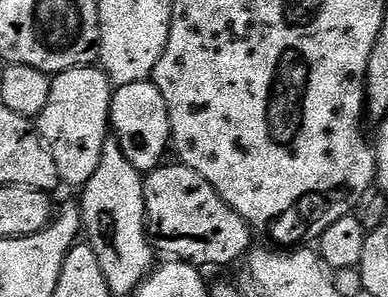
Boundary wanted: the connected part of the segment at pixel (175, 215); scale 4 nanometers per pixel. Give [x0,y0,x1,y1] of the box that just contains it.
[145,163,255,267]

